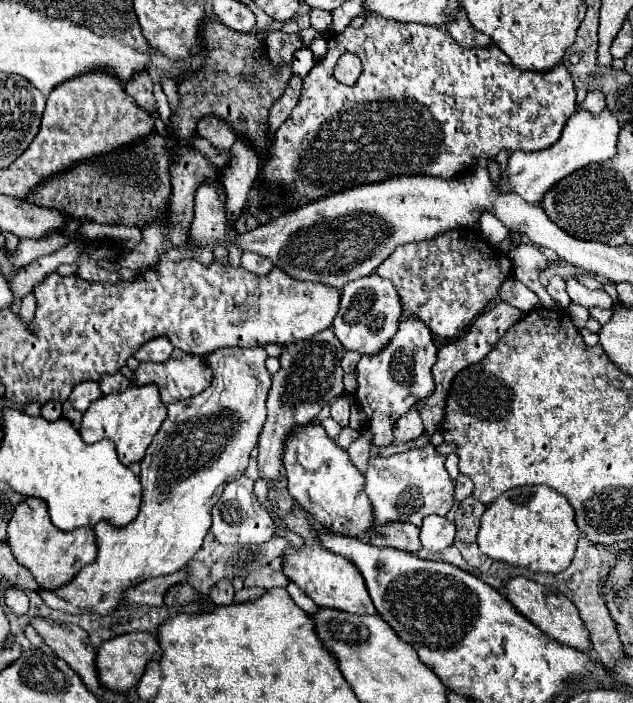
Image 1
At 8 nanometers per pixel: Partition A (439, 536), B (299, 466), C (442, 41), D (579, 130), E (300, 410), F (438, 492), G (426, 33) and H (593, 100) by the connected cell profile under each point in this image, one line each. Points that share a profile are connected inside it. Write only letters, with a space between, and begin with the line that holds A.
A
B
C G
D
E
F
H

